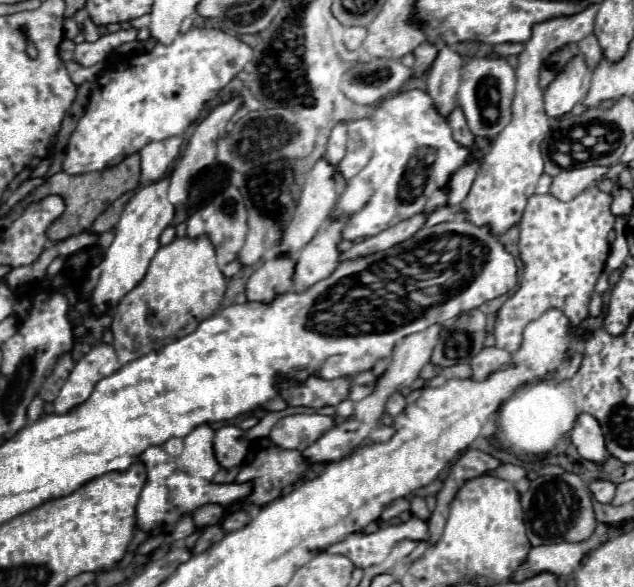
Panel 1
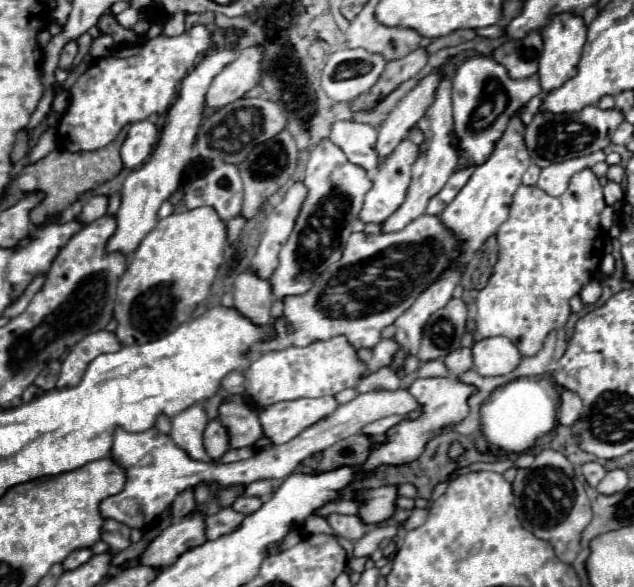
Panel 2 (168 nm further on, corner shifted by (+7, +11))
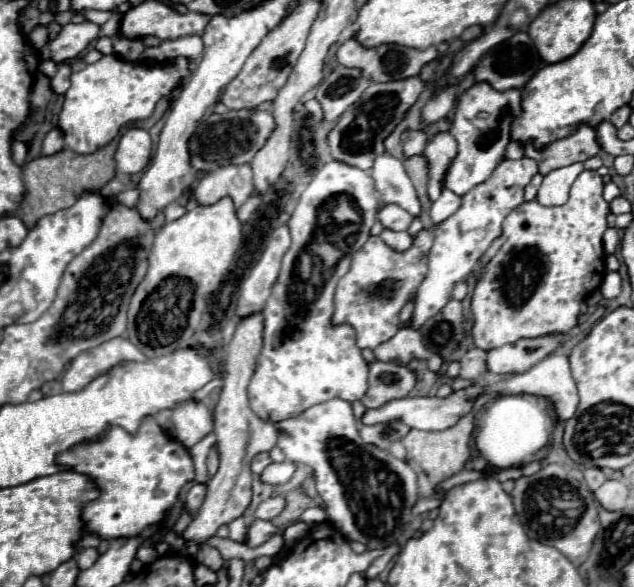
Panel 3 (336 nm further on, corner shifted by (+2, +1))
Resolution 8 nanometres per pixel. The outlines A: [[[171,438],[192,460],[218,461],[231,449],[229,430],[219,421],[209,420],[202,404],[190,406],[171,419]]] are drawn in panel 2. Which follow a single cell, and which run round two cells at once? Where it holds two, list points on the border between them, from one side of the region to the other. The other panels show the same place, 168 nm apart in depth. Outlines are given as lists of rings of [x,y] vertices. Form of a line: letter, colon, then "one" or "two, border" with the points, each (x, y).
A: two, border (210, 420), (204, 427), (202, 442), (206, 454), (211, 459)

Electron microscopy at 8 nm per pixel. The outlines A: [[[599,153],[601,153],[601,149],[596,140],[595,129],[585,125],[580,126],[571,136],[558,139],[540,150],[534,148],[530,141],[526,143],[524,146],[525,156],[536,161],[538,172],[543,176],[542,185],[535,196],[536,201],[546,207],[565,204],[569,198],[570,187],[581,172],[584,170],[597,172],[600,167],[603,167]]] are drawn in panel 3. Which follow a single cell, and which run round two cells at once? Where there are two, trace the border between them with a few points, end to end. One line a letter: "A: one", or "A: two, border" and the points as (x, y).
A: two, border (598, 155), (593, 155), (583, 161), (562, 165), (552, 169), (543, 176)

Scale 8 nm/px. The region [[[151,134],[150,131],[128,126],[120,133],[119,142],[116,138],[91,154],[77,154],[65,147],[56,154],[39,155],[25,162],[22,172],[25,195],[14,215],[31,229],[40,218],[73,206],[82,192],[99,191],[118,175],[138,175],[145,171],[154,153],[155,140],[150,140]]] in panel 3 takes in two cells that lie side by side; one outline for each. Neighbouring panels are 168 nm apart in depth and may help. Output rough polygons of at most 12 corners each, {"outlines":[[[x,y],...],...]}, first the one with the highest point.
{"outlines":[[[122,130],[114,153],[118,175],[145,171],[154,153],[150,131]],[[118,138],[25,162],[14,215],[31,229],[118,176]]]}

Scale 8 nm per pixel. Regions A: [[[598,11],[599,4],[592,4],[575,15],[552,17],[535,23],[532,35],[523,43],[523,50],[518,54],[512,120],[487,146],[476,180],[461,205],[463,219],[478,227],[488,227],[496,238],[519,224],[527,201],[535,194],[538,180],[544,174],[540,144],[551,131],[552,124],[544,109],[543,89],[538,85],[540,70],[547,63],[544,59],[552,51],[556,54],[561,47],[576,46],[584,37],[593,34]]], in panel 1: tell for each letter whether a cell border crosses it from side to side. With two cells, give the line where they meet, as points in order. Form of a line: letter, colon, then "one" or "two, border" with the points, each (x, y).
A: one

